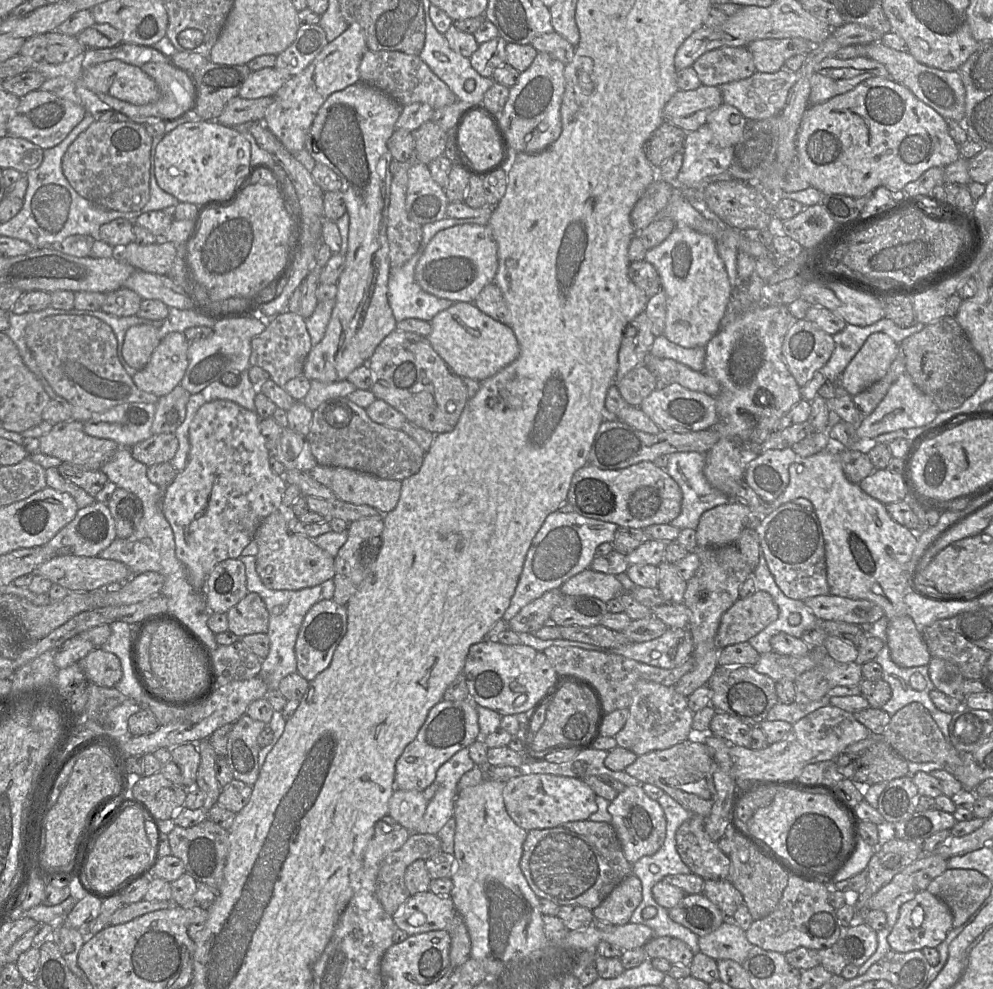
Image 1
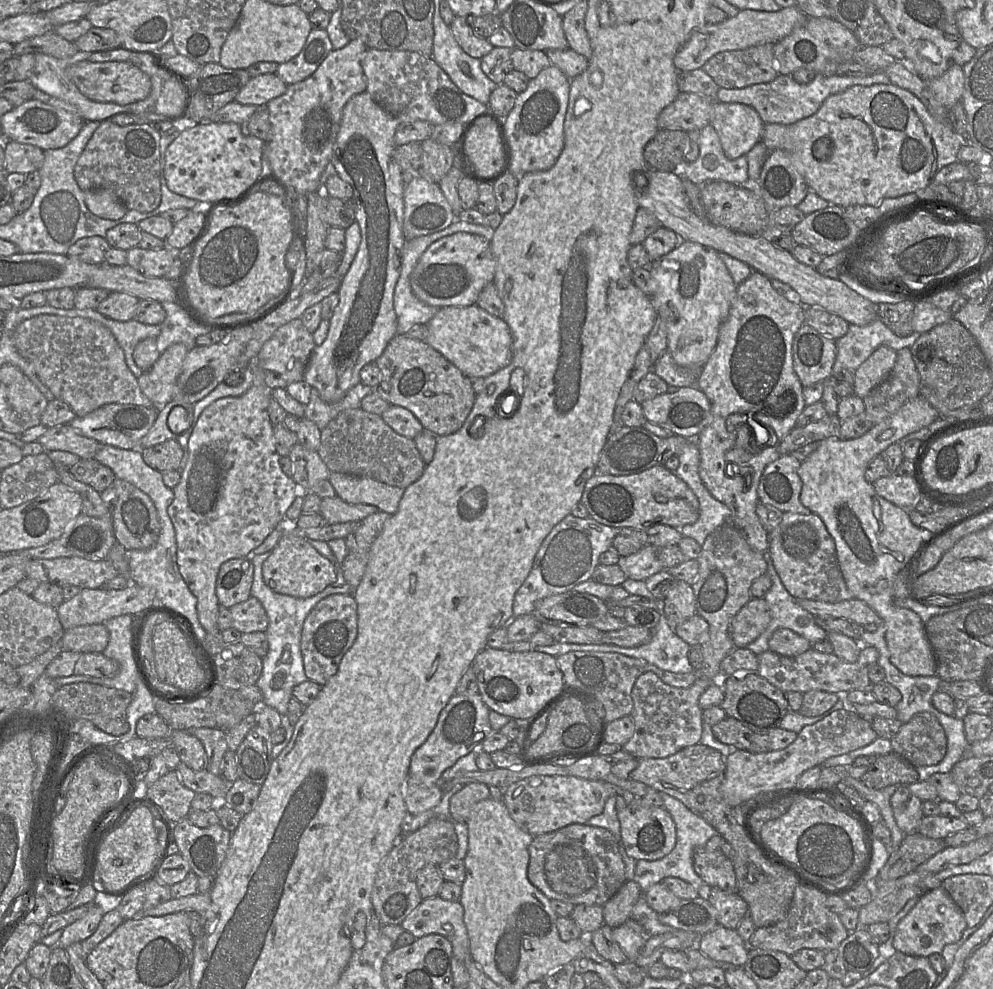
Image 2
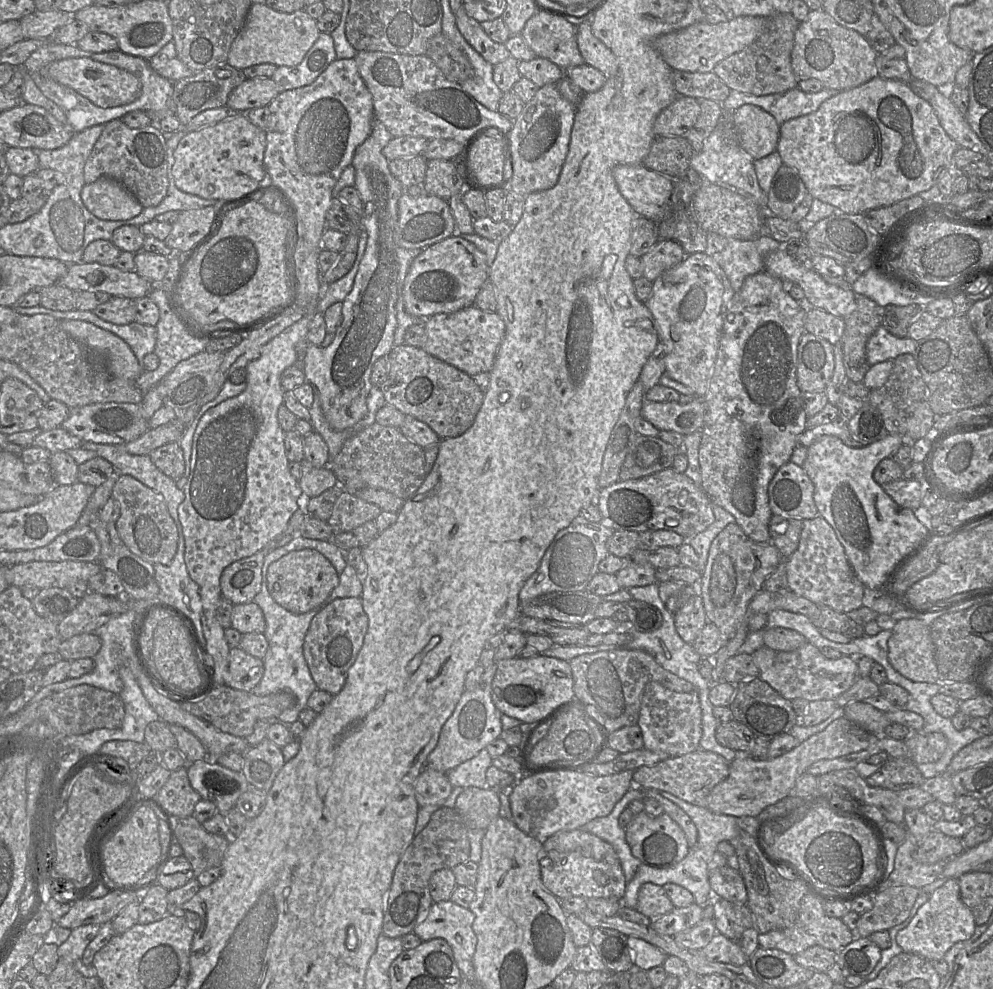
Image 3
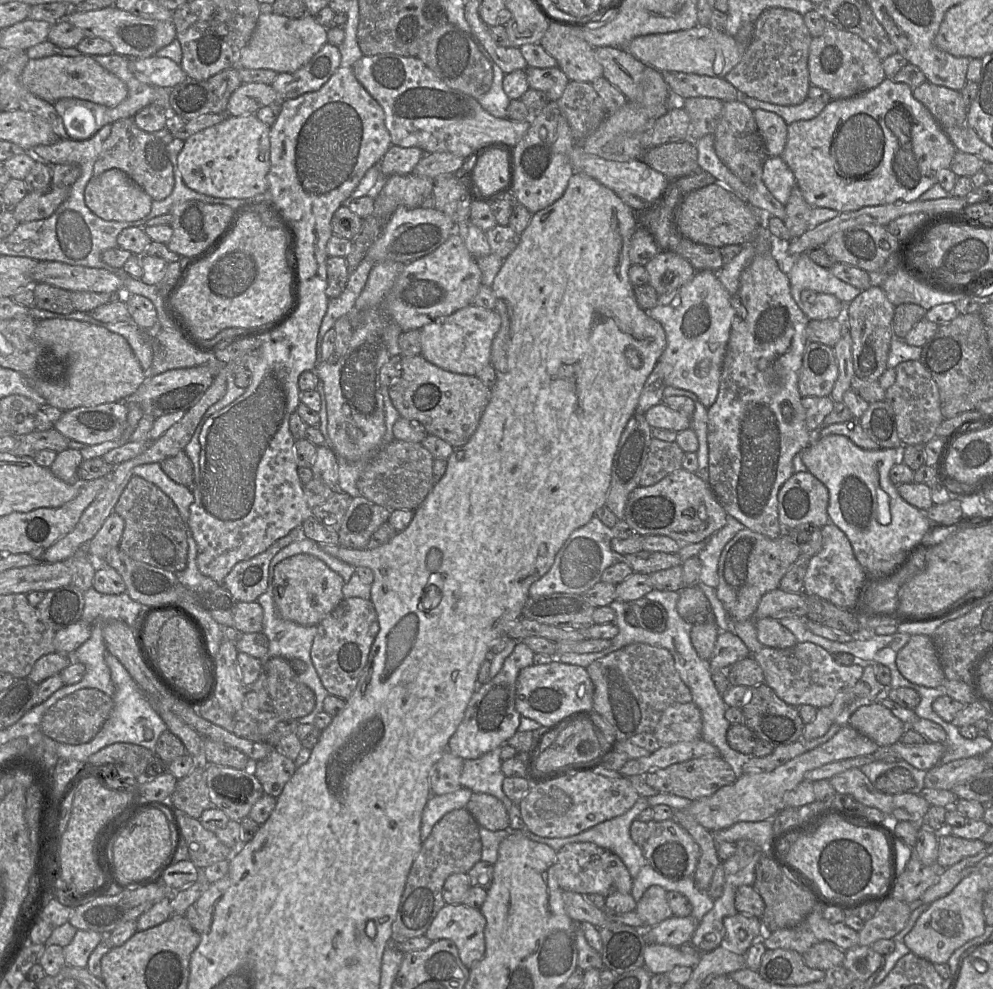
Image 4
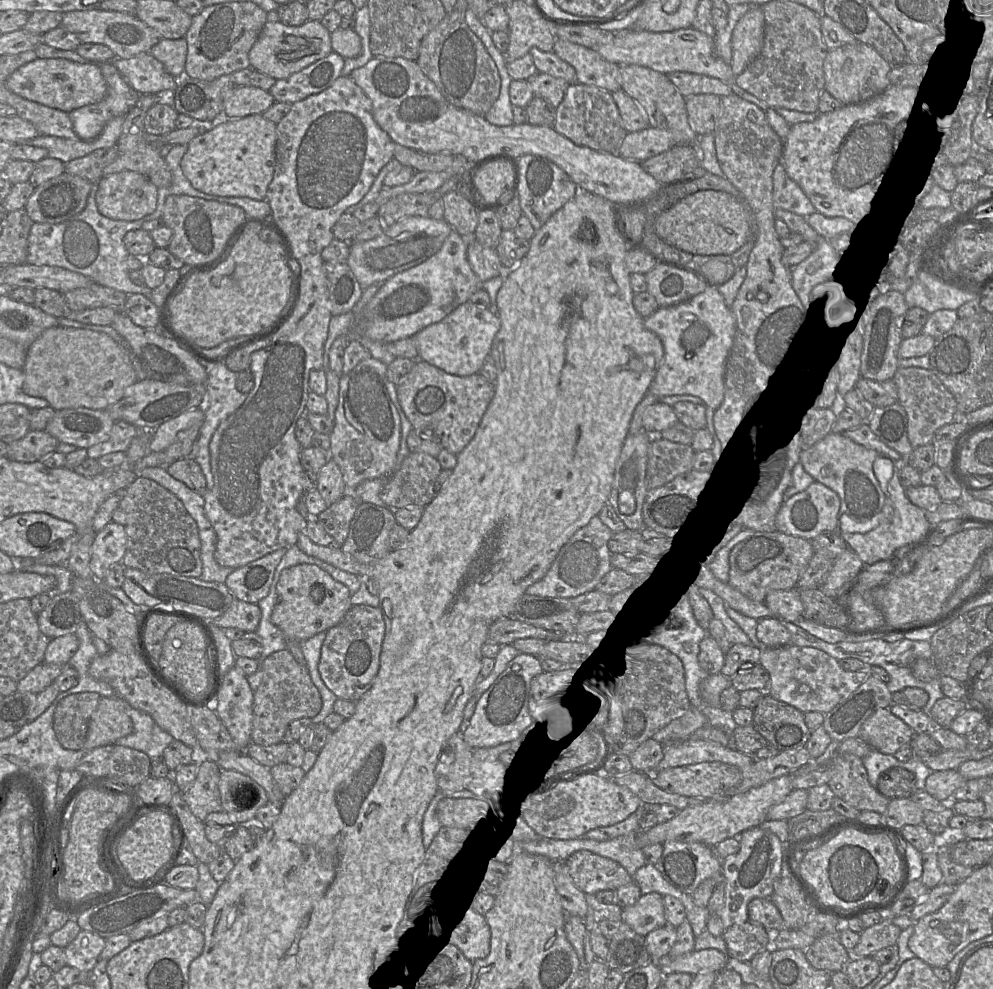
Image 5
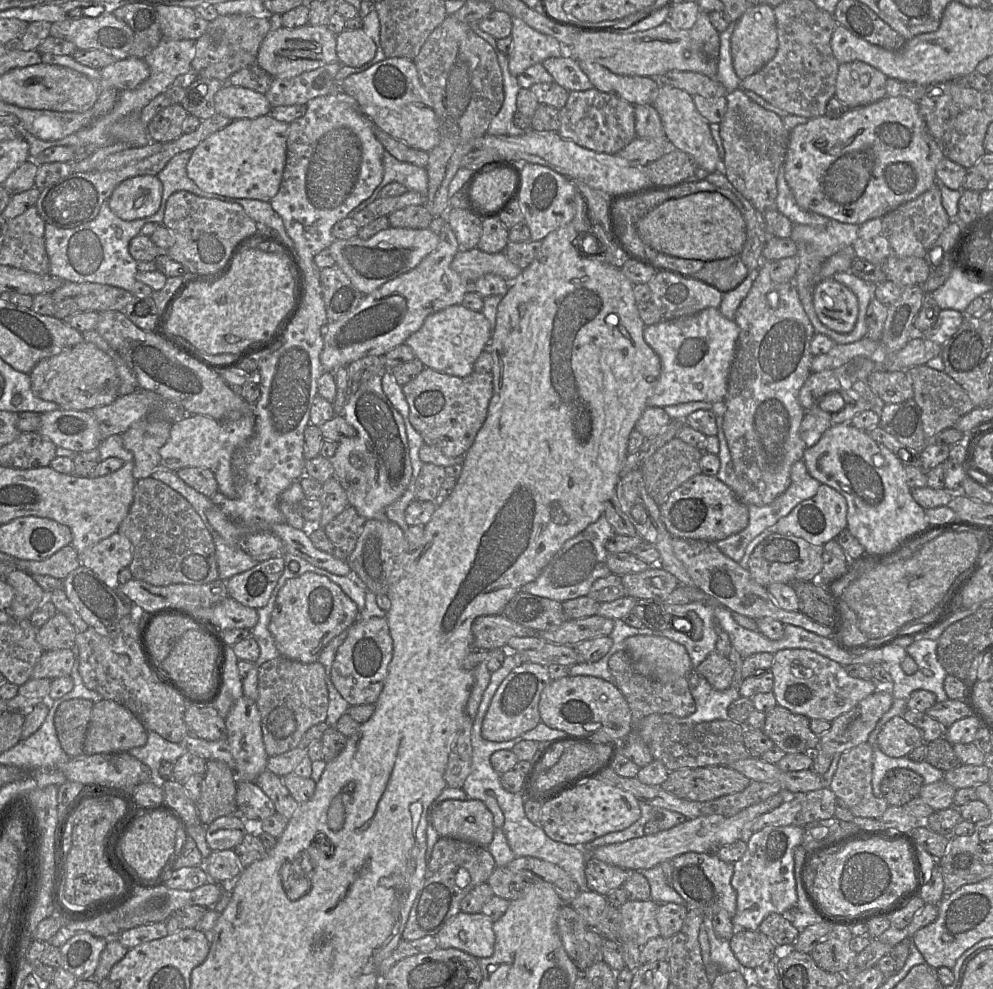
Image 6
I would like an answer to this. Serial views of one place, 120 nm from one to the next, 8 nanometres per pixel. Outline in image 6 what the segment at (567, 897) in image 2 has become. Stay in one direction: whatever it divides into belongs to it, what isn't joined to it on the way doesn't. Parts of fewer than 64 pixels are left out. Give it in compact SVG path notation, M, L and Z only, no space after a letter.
M589 857L586 862L585 876L590 891L606 896L620 888L629 879L630 872Z

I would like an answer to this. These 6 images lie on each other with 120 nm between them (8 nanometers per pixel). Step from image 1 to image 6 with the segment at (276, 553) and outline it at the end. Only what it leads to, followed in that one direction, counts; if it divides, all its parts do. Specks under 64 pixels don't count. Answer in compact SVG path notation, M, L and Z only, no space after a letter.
M306 572L288 579L280 589L269 630L280 655L304 664L318 662L321 651L359 617L353 600L328 577Z

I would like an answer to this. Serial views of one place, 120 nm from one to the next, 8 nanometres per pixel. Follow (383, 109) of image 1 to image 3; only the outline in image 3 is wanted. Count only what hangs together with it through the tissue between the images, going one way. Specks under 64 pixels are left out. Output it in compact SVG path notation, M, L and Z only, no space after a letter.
M374 119L371 134L354 153L351 166L355 169L354 187L363 202L366 249L353 287L342 302L342 322L333 341L327 347L308 345L303 349L305 383L319 390L322 412L329 425L337 431L353 428L366 416L367 397L373 386L370 380L373 365L394 347L398 285L395 234L398 202L404 187L390 172L389 160L383 154L383 148L392 138L386 126Z

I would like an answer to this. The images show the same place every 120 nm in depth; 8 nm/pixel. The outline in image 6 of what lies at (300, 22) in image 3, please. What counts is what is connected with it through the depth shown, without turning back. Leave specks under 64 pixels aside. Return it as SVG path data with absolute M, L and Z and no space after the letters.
M308 23L295 29L271 29L263 39L256 57L256 64L274 79L289 79L338 61L336 34L327 26Z

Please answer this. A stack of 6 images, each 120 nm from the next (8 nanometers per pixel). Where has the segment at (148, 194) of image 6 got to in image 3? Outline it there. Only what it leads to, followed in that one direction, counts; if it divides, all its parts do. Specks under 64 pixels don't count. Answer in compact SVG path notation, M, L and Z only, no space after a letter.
M109 177L85 184L81 199L91 214L105 221L129 220L144 209L134 195Z

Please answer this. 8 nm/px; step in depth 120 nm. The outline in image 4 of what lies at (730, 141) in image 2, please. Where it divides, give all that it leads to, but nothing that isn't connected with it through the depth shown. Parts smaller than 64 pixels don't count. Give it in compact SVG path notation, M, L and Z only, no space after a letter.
M756 109L753 114L768 157L781 156L787 142L788 125L782 117L770 111Z

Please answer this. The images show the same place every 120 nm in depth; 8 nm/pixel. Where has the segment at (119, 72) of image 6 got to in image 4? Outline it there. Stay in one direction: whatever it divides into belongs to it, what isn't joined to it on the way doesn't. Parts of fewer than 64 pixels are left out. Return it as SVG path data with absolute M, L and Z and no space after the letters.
M152 55L128 61L135 77L154 88L173 88L187 77L179 64L166 57Z

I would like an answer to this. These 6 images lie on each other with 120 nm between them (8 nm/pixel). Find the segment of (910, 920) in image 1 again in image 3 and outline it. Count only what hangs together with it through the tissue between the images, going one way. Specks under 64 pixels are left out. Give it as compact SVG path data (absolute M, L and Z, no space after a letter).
M949 878L929 895L910 923L897 933L896 941L902 952L937 960L942 959L956 942L971 938L975 927L972 911L961 900L958 878Z

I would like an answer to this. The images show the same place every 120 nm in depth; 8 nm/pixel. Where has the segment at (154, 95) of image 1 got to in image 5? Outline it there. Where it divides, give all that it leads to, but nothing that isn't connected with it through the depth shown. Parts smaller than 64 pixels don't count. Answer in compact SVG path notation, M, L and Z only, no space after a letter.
M36 58L16 69L6 80L11 92L36 103L70 113L96 104L107 93L107 84L97 63L77 63L64 58Z

